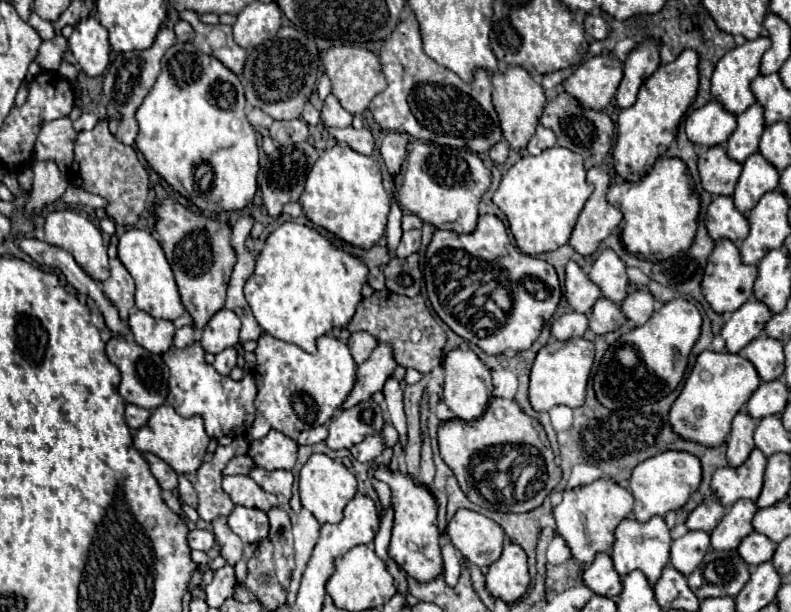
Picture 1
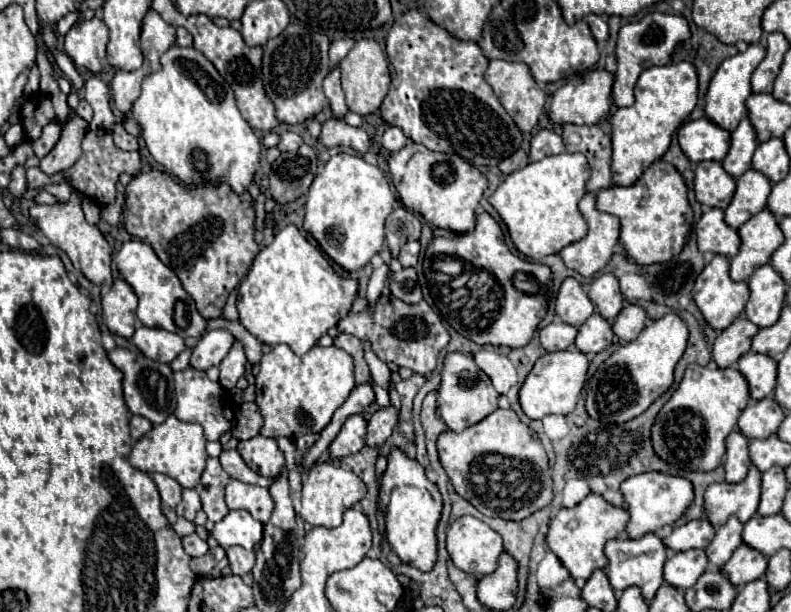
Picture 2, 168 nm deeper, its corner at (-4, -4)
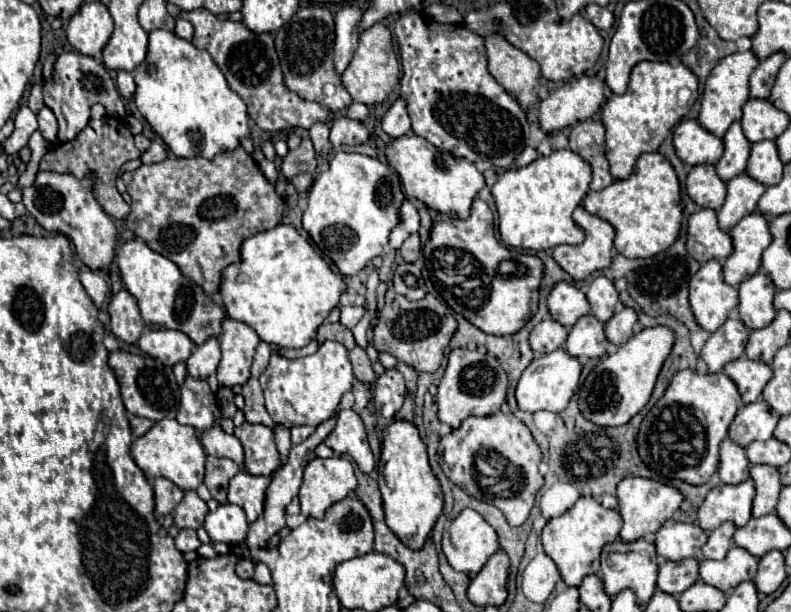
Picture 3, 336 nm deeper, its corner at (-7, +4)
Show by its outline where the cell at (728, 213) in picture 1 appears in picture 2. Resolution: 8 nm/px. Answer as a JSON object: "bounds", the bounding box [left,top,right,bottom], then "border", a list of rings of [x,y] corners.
{"bounds":[696,208,740,258],"border":[[[710,208],[702,214],[696,224],[696,242],[702,254],[722,254],[726,258],[736,256],[740,248],[740,236],[736,230],[726,226],[724,212],[720,208]]]}

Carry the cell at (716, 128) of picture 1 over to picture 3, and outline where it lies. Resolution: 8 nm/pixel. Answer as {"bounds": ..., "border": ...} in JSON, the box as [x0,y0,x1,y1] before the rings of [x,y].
{"bounds":[673,120,723,164],"border":[[[683,120],[673,132],[673,144],[675,144],[677,156],[685,164],[715,164],[719,156],[723,156],[723,140],[713,132],[705,130],[697,120]]]}

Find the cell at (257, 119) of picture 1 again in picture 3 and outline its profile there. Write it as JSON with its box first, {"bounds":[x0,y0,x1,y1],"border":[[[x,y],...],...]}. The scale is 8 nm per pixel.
{"bounds":[181,8,333,132],"border":[[[205,8],[181,12],[181,18],[193,24],[193,44],[213,56],[215,64],[227,78],[229,88],[239,94],[239,98],[247,106],[249,118],[253,118],[259,128],[269,132],[281,132],[289,128],[311,128],[315,122],[327,122],[333,118],[333,114],[321,104],[299,100],[299,96],[283,88],[283,72],[279,68],[279,58],[275,56],[271,34],[253,34],[243,22],[219,20]]]}

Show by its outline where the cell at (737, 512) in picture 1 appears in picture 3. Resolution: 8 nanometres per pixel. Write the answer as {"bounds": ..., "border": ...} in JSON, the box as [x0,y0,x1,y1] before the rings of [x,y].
{"bounds":[703,522,735,560],"border":[[[723,522],[721,526],[717,526],[711,534],[707,544],[703,546],[703,556],[711,558],[711,560],[723,560],[729,552],[729,548],[733,546],[733,534],[735,534],[735,524],[733,522]]]}

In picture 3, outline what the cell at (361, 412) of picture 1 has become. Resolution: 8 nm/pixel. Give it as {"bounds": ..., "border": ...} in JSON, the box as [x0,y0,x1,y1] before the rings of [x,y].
{"bounds":[325,410,375,472],"border":[[[341,410],[339,412],[337,426],[327,436],[325,444],[335,454],[353,456],[353,460],[359,464],[359,468],[363,472],[371,472],[375,466],[375,460],[373,460],[373,454],[371,454],[371,448],[367,442],[367,432],[365,432],[363,420],[353,410]]]}

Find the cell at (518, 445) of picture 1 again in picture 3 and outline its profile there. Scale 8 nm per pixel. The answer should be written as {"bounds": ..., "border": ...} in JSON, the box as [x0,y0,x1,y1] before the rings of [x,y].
{"bounds":[439,412,543,526],"border":[[[495,412],[491,416],[469,416],[457,430],[439,442],[439,464],[445,476],[461,486],[469,496],[497,506],[511,526],[527,520],[537,492],[543,488],[539,464],[541,448],[529,428],[511,412]]]}

